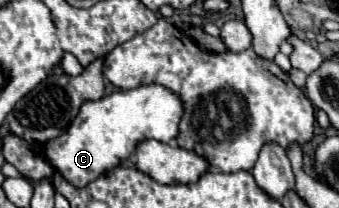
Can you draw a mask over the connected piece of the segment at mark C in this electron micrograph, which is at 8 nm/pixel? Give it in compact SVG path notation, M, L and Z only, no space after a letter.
M160 84L118 90L96 102L84 102L68 132L54 140L46 140L40 146L40 154L56 172L64 176L66 182L74 184L76 188L84 188L90 184L90 180L106 176L110 168L116 168L122 160L130 158L142 140L154 138L158 142L170 142L176 138L180 118L180 98Z

